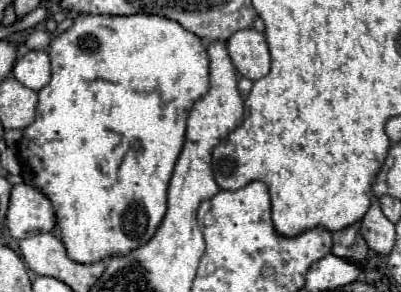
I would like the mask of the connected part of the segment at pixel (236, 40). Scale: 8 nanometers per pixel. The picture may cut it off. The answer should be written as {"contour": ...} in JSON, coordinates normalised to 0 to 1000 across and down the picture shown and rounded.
{"contour":[[[631,96],[596,103],[566,137],[566,171],[591,247],[621,274],[646,274],[671,247],[671,164],[661,123]]]}

